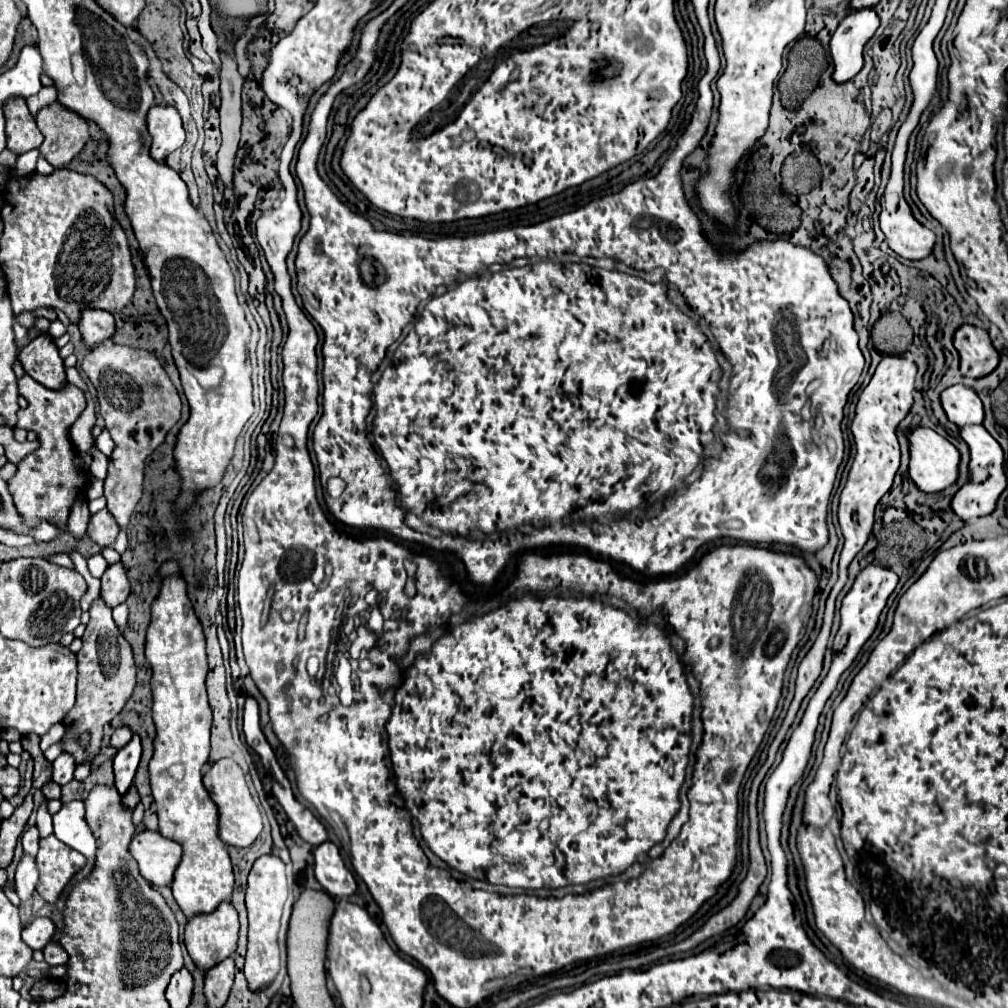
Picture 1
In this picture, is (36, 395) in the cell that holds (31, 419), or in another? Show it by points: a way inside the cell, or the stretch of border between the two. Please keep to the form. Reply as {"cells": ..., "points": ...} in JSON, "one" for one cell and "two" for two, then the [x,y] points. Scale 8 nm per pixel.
{"cells":"one","points":[[29,417],[32,408]]}

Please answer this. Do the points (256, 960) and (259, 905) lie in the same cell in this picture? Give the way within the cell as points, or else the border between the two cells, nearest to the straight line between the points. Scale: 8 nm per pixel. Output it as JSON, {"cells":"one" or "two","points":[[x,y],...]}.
{"cells":"one","points":[[256,933]]}

